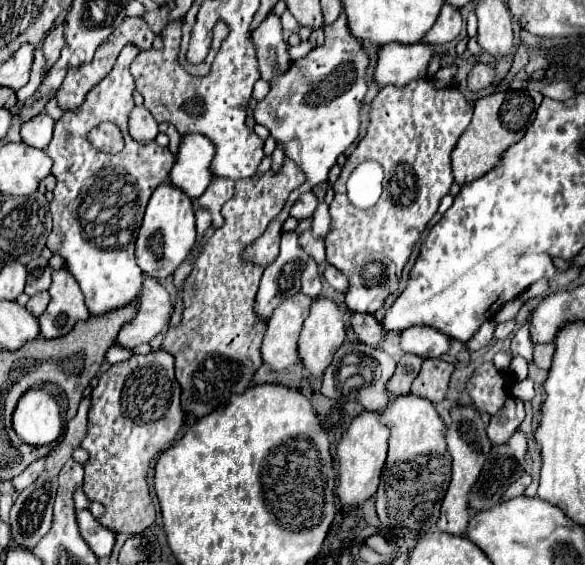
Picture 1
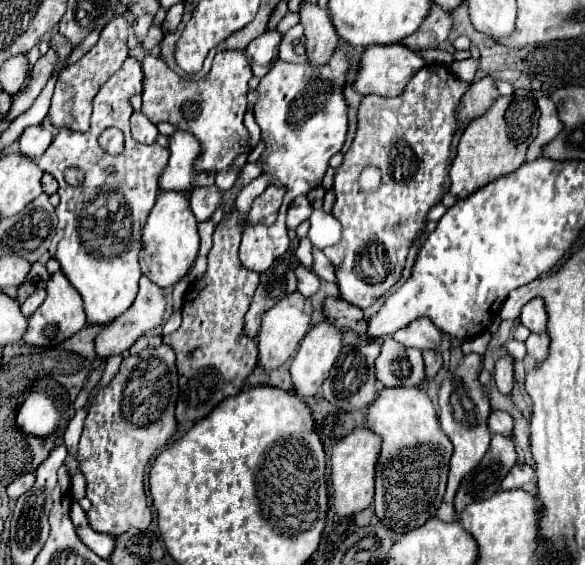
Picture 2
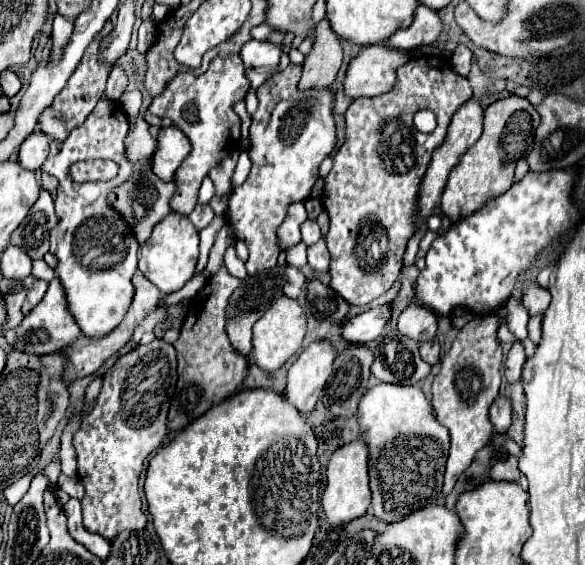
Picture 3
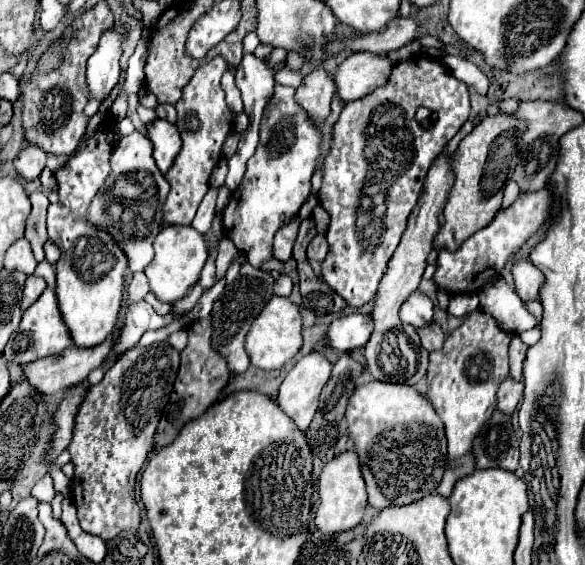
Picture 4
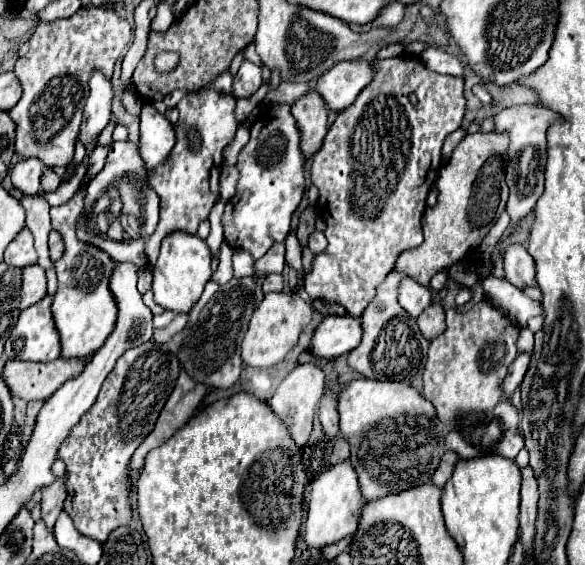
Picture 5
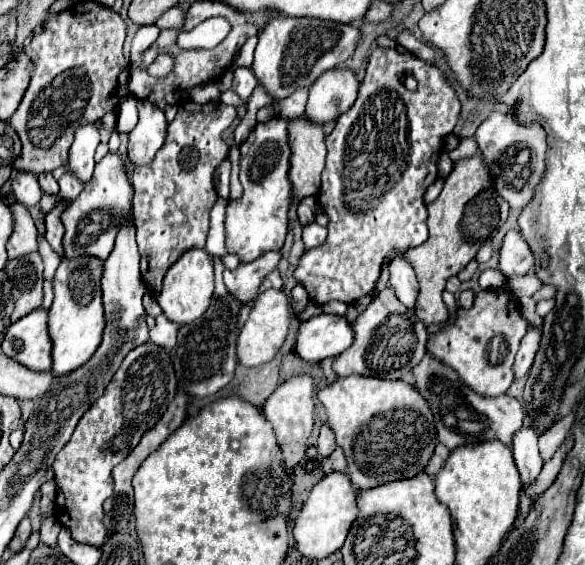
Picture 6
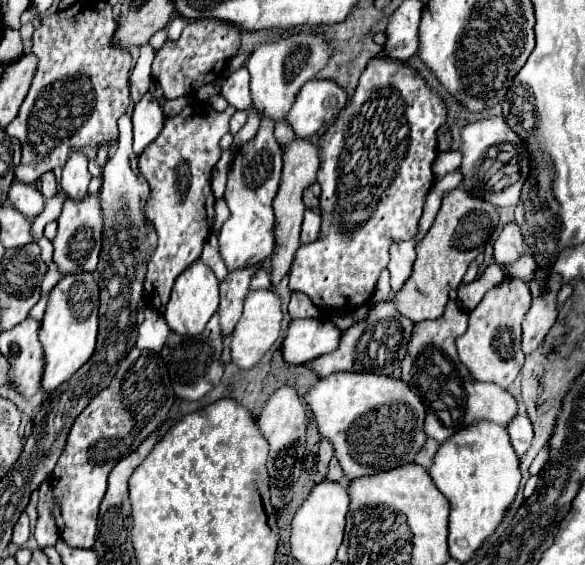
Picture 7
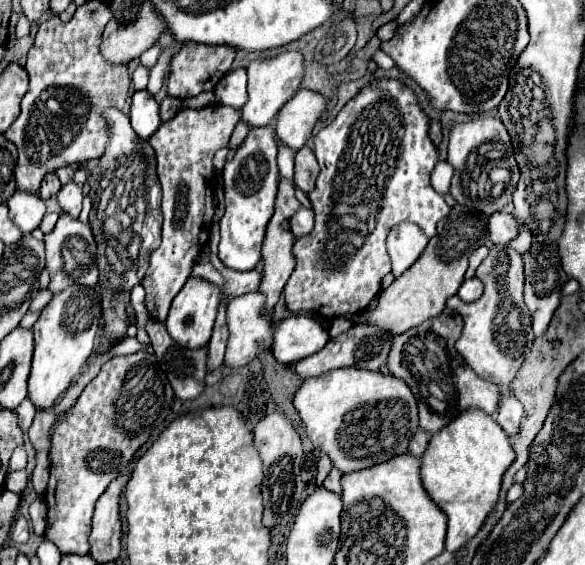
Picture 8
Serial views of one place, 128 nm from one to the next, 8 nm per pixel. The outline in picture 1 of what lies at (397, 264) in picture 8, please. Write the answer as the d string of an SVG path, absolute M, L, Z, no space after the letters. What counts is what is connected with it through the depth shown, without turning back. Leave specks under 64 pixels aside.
M412 326L402 332L400 346L408 354L422 358L442 358L450 350L450 336L430 326Z

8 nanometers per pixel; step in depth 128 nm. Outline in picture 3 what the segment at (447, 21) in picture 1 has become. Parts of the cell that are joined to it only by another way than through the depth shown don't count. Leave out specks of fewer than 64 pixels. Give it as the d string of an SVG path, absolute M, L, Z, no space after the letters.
M418 6L414 12L412 24L392 34L386 44L396 50L414 50L414 48L430 46L438 40L438 36L442 34L442 28L444 24L436 10L428 6Z

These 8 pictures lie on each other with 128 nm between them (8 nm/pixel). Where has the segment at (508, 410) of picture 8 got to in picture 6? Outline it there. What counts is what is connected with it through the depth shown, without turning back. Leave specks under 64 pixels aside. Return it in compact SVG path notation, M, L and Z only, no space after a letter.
M524 426L516 432L514 442L512 442L512 452L514 452L514 460L522 478L522 486L524 492L536 482L540 470L542 470L542 460L538 454L538 434L534 432L532 426Z

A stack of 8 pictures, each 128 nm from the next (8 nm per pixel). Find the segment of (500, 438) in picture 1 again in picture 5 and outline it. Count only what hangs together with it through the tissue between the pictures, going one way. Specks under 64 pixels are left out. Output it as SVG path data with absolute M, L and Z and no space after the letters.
M518 354L516 360L512 362L512 366L508 368L508 374L506 374L504 382L502 382L502 396L506 400L510 400L514 390L522 384L522 378L524 378L524 374L528 370L528 364L530 364L530 354Z

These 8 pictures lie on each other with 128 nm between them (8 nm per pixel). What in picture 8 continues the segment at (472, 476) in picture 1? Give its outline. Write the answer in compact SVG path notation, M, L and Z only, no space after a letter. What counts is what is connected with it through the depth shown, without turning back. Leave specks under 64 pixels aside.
M492 246L490 254L476 270L476 278L484 282L484 294L472 304L464 304L457 294L448 299L446 307L458 310L464 318L464 330L456 342L456 350L466 364L484 380L508 386L516 370L526 358L534 336L530 328L530 312L524 304L524 264L520 254L508 246Z

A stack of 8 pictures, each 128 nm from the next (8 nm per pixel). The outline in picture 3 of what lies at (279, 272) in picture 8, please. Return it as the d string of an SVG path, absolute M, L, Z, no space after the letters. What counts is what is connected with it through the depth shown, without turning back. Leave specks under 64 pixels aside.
M324 18L314 28L314 46L304 56L300 88L326 88L334 82L342 64L342 44Z

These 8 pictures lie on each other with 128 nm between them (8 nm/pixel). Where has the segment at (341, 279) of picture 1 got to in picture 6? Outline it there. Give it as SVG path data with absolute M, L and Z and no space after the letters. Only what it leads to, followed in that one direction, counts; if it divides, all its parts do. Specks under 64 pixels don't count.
M316 222L308 224L308 226L302 228L302 238L304 238L304 244L306 244L308 250L316 248L316 246L324 244L324 240L326 240L326 228L320 226L320 224L316 224Z

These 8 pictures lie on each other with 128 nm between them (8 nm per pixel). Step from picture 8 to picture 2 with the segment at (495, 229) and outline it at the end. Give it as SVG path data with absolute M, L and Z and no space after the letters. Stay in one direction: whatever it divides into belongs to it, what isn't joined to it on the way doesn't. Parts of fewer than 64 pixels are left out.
M532 298L520 314L520 322L534 334L544 334L548 324L548 312L544 306L544 298Z

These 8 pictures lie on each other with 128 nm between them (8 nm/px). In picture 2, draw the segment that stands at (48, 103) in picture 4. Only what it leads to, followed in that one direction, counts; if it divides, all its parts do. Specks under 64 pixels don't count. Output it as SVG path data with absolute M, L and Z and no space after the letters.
M124 16L114 18L102 32L98 42L74 64L70 64L68 68L62 70L56 88L54 88L54 96L52 96L52 106L50 106L50 122L56 128L70 128L70 130L78 130L78 132L88 132L90 128L90 112L92 112L92 100L98 94L98 90L102 88L102 84L122 66L122 62L128 56L128 20Z

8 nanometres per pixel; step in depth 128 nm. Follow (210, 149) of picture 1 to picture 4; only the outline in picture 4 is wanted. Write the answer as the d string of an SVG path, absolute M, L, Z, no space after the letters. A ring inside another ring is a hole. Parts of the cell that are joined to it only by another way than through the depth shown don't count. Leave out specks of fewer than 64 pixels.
M156 118L152 124L148 124L148 138L154 144L154 160L162 174L166 174L176 160L182 140L178 134L178 128L166 120ZM221 159L218 166L214 168L210 176L209 184L211 187L219 188L224 184L228 173L227 160Z

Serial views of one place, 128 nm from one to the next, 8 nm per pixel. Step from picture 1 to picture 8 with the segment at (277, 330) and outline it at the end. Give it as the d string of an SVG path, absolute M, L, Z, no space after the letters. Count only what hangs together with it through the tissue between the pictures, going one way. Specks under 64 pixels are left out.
M248 292L244 296L236 296L228 304L228 348L226 348L226 366L246 366L250 364L260 352L268 350L272 346L272 336L274 336L274 322L264 312L264 296L262 292Z

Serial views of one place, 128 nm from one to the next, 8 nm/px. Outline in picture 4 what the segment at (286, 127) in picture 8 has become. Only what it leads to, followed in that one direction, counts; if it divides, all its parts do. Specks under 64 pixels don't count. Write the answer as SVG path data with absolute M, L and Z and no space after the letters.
M354 52L336 70L336 88L342 102L372 94L392 74L392 60L374 52Z

